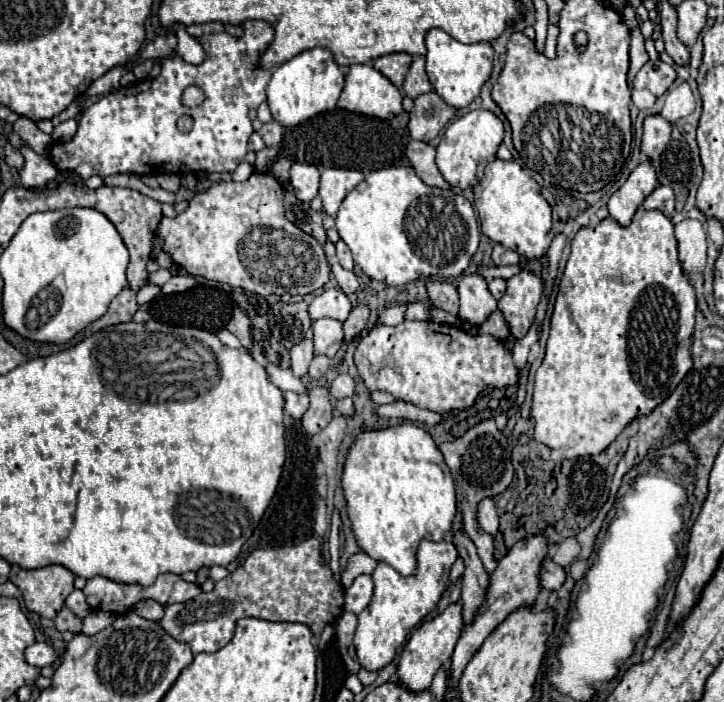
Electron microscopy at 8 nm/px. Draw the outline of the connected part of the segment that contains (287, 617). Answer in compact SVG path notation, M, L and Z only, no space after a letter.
M309 538L297 546L285 548L269 548L269 550L255 550L251 556L227 578L215 584L209 594L199 594L197 598L189 600L187 604L171 604L165 606L165 616L161 626L179 642L187 642L193 654L201 652L217 652L225 644L231 642L235 622L241 618L259 618L269 622L299 622L311 628L313 636L319 638L327 624L333 624L343 612L343 586L335 580L333 570L321 562L321 544L317 538Z

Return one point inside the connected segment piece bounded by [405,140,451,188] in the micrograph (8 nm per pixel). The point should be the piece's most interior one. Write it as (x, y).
(422, 156)

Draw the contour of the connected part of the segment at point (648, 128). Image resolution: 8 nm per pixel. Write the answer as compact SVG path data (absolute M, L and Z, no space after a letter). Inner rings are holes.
M649 116L645 120L643 128L643 142L641 142L641 154L653 162L661 156L665 146L671 140L671 124L665 122L661 116Z

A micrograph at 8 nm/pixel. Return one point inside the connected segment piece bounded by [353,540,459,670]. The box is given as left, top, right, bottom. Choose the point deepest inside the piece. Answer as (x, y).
(398, 604)

